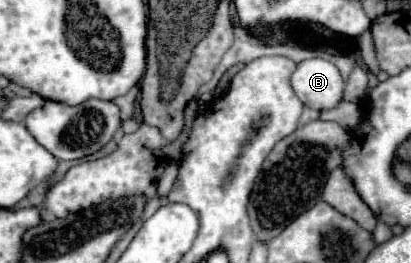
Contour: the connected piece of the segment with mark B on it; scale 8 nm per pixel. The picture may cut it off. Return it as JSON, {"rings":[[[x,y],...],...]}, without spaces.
{"rings":[[[311,58],[301,62],[291,82],[297,98],[313,110],[331,110],[343,100],[345,80],[329,60]]]}

